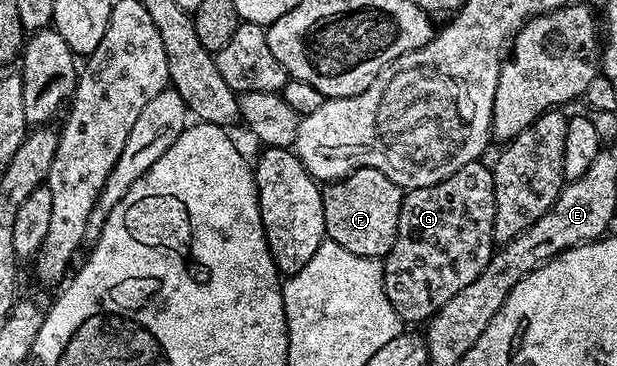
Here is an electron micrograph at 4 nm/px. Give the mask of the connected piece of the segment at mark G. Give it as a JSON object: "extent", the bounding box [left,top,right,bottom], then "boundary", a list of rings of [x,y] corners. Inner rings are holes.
{"extent":[383,160,495,323],"boundary":[[[478,160],[471,164],[463,164],[463,168],[459,168],[459,172],[455,172],[451,176],[447,176],[439,184],[431,184],[427,188],[419,188],[418,190],[410,190],[402,197],[401,211],[399,212],[399,228],[395,236],[395,244],[391,248],[391,252],[383,260],[385,271],[383,272],[383,284],[387,292],[387,300],[391,300],[391,308],[395,308],[395,312],[400,316],[402,323],[421,322],[433,317],[439,308],[443,308],[443,304],[447,304],[447,300],[451,300],[451,296],[455,296],[455,292],[463,292],[463,288],[467,288],[467,284],[471,284],[471,280],[475,280],[479,276],[479,272],[483,272],[483,268],[487,268],[487,264],[493,258],[495,243],[493,240],[493,225],[495,224],[495,192],[493,191],[493,172],[488,165],[484,166],[484,161]]]}

